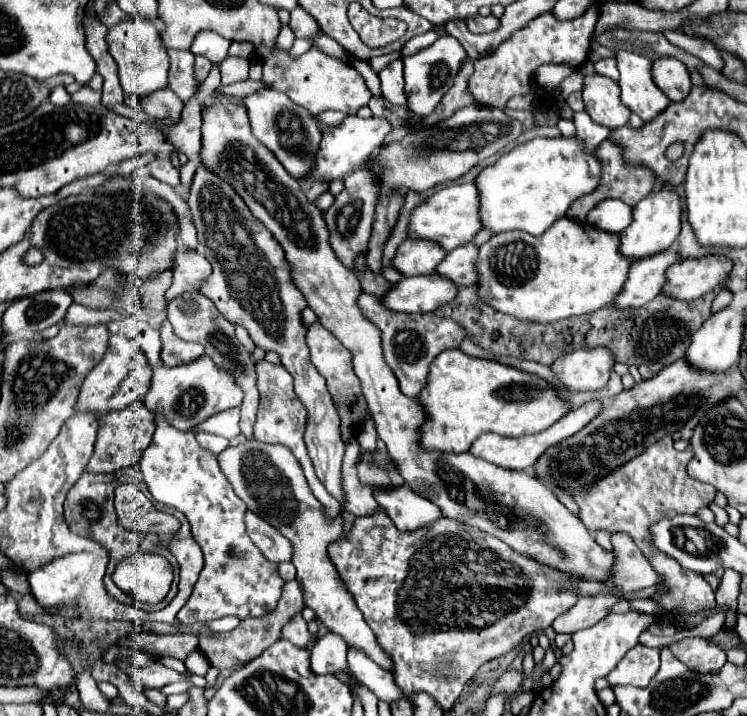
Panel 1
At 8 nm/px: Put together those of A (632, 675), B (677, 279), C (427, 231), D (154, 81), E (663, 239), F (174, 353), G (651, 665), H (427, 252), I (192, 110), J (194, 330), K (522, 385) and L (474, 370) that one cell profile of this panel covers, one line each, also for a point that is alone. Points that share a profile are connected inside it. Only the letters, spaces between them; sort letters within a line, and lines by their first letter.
A G
B
C
D
E
F
H
I
J
K L

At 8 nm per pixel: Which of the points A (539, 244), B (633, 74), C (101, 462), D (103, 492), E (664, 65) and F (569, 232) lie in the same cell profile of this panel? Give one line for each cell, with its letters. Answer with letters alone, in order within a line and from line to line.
A F
B
C
D
E

